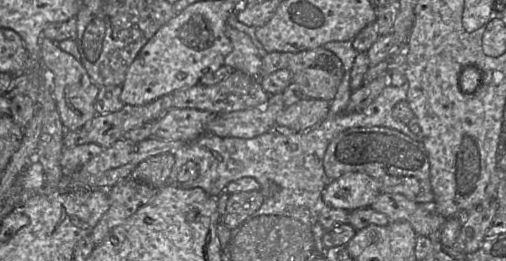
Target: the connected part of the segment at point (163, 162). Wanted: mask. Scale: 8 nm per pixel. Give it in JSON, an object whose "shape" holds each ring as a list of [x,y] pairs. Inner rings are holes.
{"shape":[[[164,153],[143,160],[132,171],[130,177],[138,182],[160,189],[165,186],[175,162],[172,153]]]}

